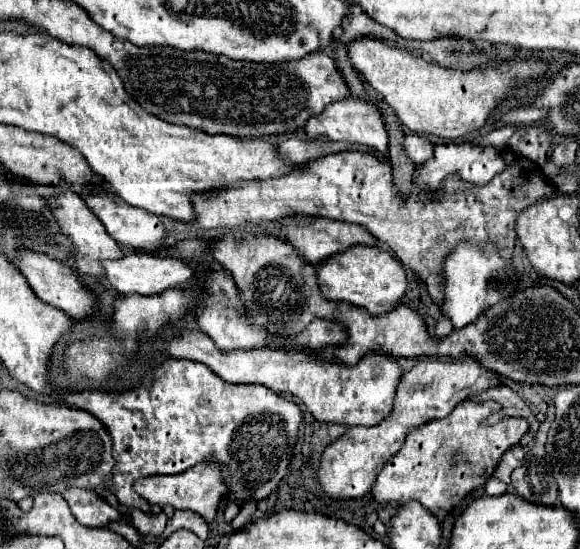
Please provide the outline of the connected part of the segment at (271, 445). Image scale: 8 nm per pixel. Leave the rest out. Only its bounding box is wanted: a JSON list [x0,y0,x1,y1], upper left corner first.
[64,358,304,514]

